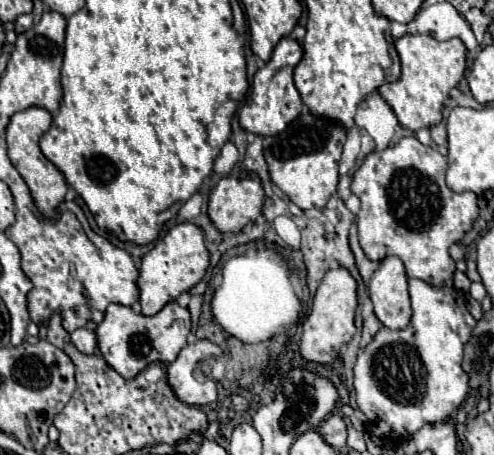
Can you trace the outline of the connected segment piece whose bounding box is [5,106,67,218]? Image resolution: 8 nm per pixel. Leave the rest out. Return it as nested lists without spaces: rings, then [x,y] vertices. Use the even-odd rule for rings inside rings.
[[[27,108],[23,112],[13,114],[9,126],[7,126],[7,146],[9,146],[9,158],[15,164],[17,172],[21,174],[21,178],[27,182],[35,206],[41,214],[45,214],[45,218],[53,218],[57,214],[57,206],[65,200],[67,194],[67,182],[63,178],[63,174],[43,156],[43,152],[39,150],[39,140],[45,134],[45,130],[49,130],[51,126],[51,114],[45,108]]]

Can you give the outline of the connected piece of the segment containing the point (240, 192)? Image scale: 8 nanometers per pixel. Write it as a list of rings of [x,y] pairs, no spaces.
[[[223,178],[213,188],[209,196],[209,218],[215,224],[215,228],[223,234],[237,234],[245,228],[245,224],[251,224],[257,220],[263,208],[263,188],[259,178]]]

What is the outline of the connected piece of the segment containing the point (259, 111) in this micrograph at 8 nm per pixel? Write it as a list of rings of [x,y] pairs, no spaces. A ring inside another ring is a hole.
[[[281,38],[281,42],[273,50],[271,60],[261,70],[257,70],[251,94],[239,110],[239,124],[245,132],[253,132],[257,136],[277,136],[301,114],[303,104],[293,84],[293,68],[299,64],[301,56],[301,44],[297,44],[291,38]]]

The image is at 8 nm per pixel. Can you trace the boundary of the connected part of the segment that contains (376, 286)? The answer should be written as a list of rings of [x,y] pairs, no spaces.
[[[387,256],[385,260],[381,260],[377,272],[373,274],[373,278],[369,282],[369,298],[375,306],[375,316],[379,318],[379,322],[385,328],[403,330],[405,326],[409,326],[411,302],[409,302],[409,294],[407,294],[407,274],[405,274],[403,262],[397,256]]]

